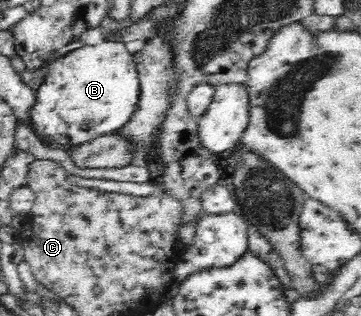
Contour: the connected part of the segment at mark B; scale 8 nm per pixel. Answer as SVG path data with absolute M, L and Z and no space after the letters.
M104 40L95 45L84 45L69 49L48 61L48 70L36 90L35 106L30 110L34 133L45 138L47 143L57 143L65 147L76 147L94 138L110 135L131 123L140 102L140 80L134 54L129 53L123 42Z

